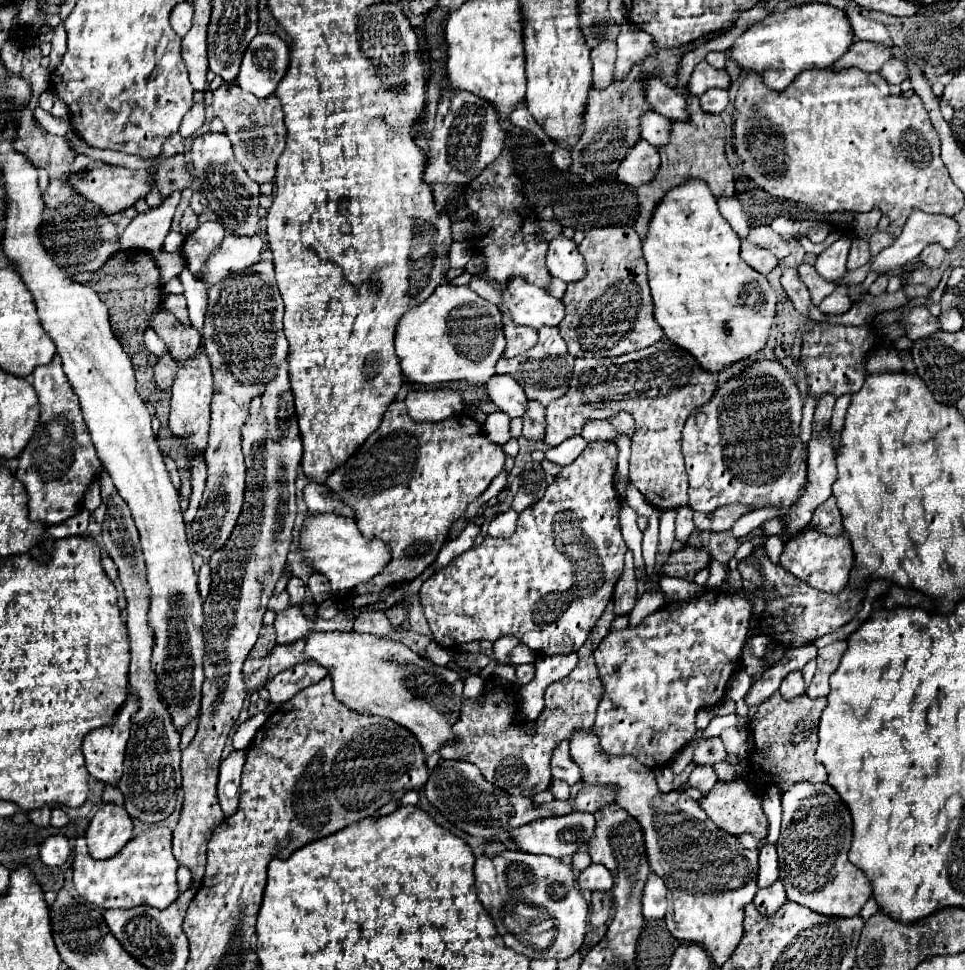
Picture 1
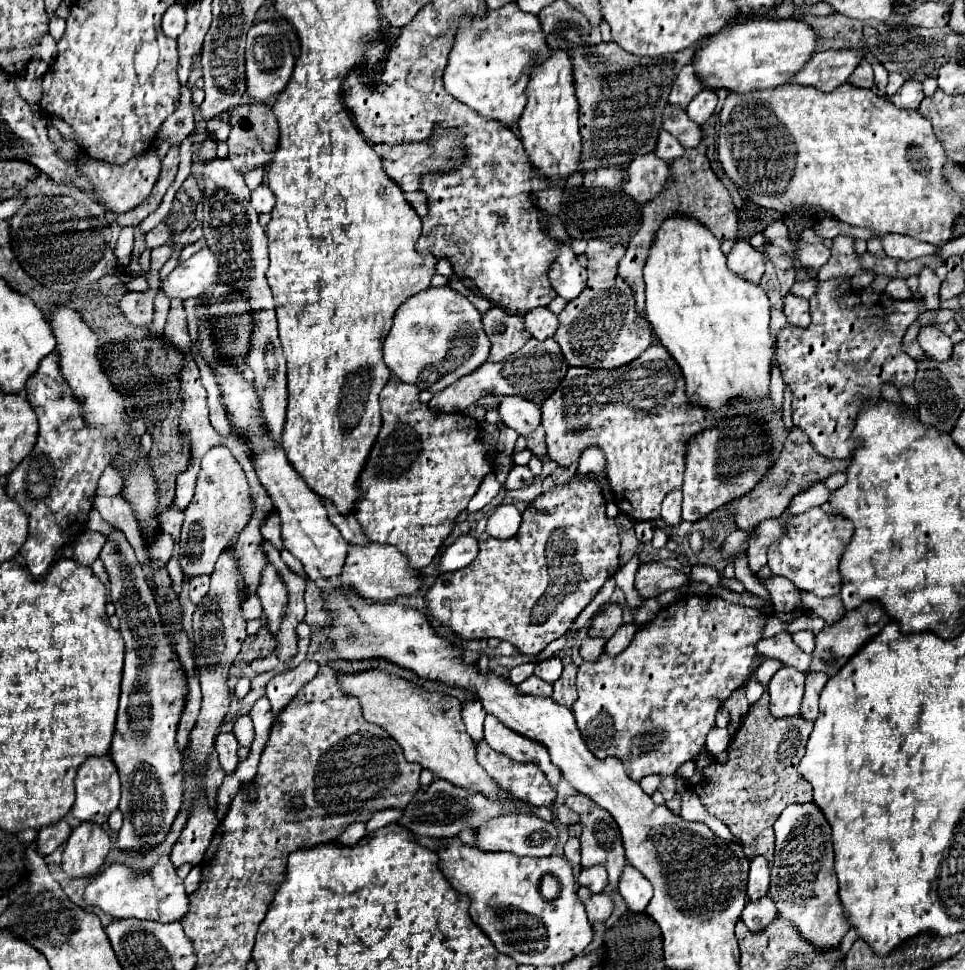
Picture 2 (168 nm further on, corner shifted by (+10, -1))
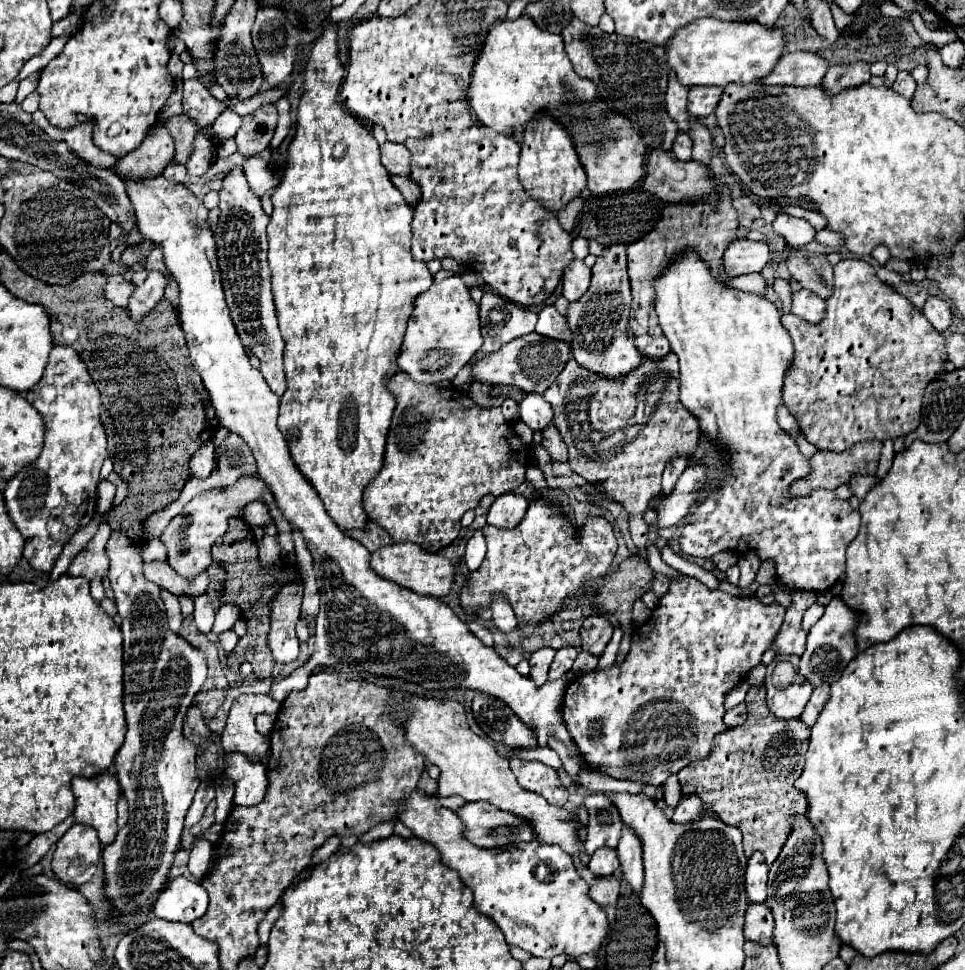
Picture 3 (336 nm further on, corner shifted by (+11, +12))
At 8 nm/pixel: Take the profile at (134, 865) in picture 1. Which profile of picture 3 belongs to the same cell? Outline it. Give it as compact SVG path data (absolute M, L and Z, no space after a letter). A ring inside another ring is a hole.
M185 877L171 879L167 887L161 891L153 915L175 921L175 923L193 923L195 919L207 913L209 897L199 881L191 881Z

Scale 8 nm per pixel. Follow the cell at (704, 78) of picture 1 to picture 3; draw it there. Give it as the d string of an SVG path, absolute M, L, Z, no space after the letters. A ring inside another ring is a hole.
M677 77L669 79L667 95L665 95L665 107L669 117L677 123L681 133L689 133L691 129L691 115L687 113L687 87L683 87Z

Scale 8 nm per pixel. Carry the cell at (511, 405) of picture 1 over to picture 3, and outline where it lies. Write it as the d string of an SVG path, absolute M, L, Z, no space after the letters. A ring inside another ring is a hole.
M527 393L527 397L519 403L521 421L535 431L543 431L545 427L553 425L553 409L551 405L535 393Z

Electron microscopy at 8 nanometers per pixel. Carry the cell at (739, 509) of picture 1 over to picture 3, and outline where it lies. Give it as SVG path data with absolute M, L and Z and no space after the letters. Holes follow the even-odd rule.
M861 441L843 453L817 451L809 459L811 475L807 479L795 481L791 493L805 495L811 489L819 487L835 491L839 485L849 483L853 475L875 475L881 457L881 447L881 441Z

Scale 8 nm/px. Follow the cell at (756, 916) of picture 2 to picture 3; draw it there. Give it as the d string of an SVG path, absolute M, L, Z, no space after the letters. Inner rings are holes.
M751 903L745 913L745 939L759 945L769 945L773 937L771 911L765 903Z

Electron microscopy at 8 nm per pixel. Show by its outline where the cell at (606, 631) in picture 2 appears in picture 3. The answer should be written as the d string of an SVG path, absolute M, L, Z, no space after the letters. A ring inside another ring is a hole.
M591 615L583 619L583 627L581 627L583 651L601 657L603 649L611 641L611 635L613 635L613 625L603 615Z

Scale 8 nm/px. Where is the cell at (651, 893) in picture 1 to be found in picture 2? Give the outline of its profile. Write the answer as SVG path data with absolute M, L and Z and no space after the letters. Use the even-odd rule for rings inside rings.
M626 864L622 876L620 876L620 884L618 884L620 896L624 898L628 910L632 912L644 912L646 904L652 898L652 884L630 864Z

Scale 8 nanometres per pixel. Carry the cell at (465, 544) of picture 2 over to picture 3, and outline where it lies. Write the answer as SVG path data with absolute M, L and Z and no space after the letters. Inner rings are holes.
M475 531L473 537L467 541L467 547L465 547L465 561L467 561L469 571L479 569L479 565L483 563L485 551L487 551L487 545L485 545L483 533L481 531Z

